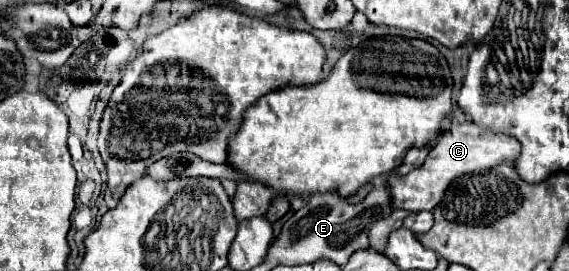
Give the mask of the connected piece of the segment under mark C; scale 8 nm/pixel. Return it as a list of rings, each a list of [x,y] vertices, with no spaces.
[[[472,121],[466,123],[452,123],[450,131],[446,131],[438,143],[430,149],[424,163],[416,169],[412,169],[408,175],[390,173],[386,177],[388,189],[390,189],[390,201],[394,209],[406,209],[412,213],[418,211],[432,211],[436,203],[440,203],[440,197],[444,197],[444,189],[452,183],[452,179],[460,177],[460,173],[470,171],[484,171],[492,165],[512,165],[516,159],[516,153],[520,153],[520,143],[514,137],[484,133],[482,129],[476,129]]]

